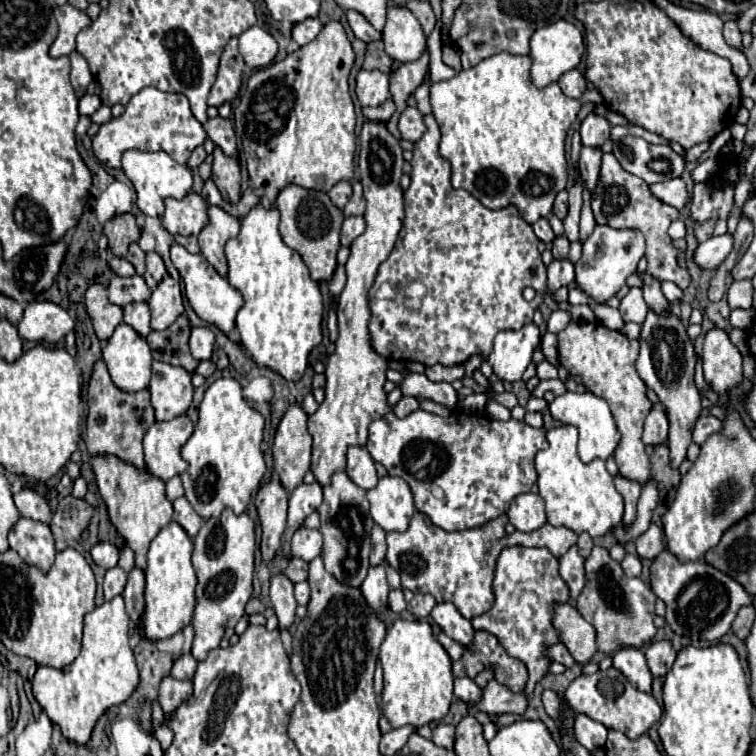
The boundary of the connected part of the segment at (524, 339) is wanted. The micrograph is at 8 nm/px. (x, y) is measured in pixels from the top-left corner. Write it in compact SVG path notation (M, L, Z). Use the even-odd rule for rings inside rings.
M529 323L519 331L501 331L495 335L495 347L489 363L501 381L521 381L523 371L531 363L533 349L541 341L537 325Z

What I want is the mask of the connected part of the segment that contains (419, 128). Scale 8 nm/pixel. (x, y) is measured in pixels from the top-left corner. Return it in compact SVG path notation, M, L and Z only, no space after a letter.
M407 107L401 117L399 117L399 131L401 131L401 139L407 139L411 143L415 143L423 133L425 133L425 123L423 123L423 115L417 107Z

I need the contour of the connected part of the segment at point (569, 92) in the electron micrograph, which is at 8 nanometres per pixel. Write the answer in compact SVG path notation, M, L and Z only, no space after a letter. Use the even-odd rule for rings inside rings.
M571 69L571 71L563 73L557 83L559 83L561 91L567 97L573 97L573 99L579 99L585 93L585 89L587 89L587 81L585 81L585 77L577 69Z

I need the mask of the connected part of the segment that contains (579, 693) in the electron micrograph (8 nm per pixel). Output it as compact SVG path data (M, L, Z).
M607 669L597 671L593 675L581 675L577 677L565 691L567 703L573 707L575 713L589 715L591 719L603 723L607 729L615 729L625 733L629 739L637 739L649 731L649 727L659 721L661 707L649 693L641 693L635 689L621 671Z

